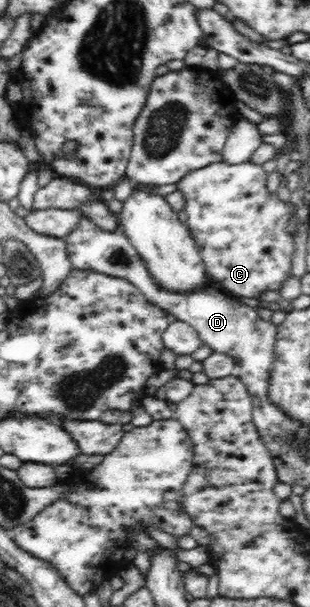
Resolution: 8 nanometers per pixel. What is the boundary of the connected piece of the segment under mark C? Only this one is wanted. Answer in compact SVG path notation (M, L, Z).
M224 161L211 163L201 169L193 169L181 181L177 189L185 196L187 227L197 245L200 256L206 265L209 280L232 297L256 297L263 291L275 291L291 274L294 237L287 232L289 225L289 206L277 194L269 194L266 186L267 173L262 165L251 161L229 165Z

